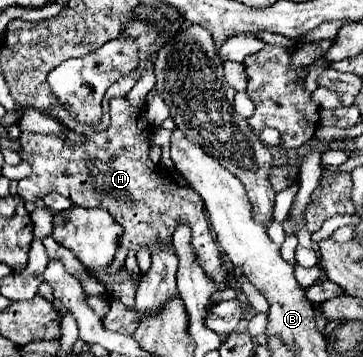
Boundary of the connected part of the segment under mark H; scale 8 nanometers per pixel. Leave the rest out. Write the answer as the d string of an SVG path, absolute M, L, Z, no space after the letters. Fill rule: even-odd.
M116 97L110 101L110 115L110 129L90 135L80 147L72 147L60 137L22 133L22 161L30 163L32 173L18 181L18 195L24 201L36 203L48 193L60 193L74 205L106 209L116 223L124 227L120 245L134 253L142 247L152 249L154 243L172 241L176 225L186 223L192 229L192 247L198 265L216 285L220 285L220 289L224 289L228 285L228 269L222 261L218 241L214 241L208 229L202 199L188 185L164 179L160 167L150 161L148 151L154 127L148 123L144 109L130 105L126 97Z

